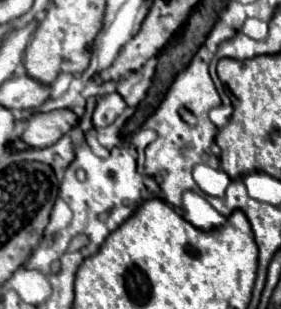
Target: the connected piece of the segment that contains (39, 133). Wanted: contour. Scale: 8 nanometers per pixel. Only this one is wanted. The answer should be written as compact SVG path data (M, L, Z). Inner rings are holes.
M71 109L37 113L27 121L27 129L23 131L21 139L33 149L43 149L67 135L77 125L77 121L79 117Z

